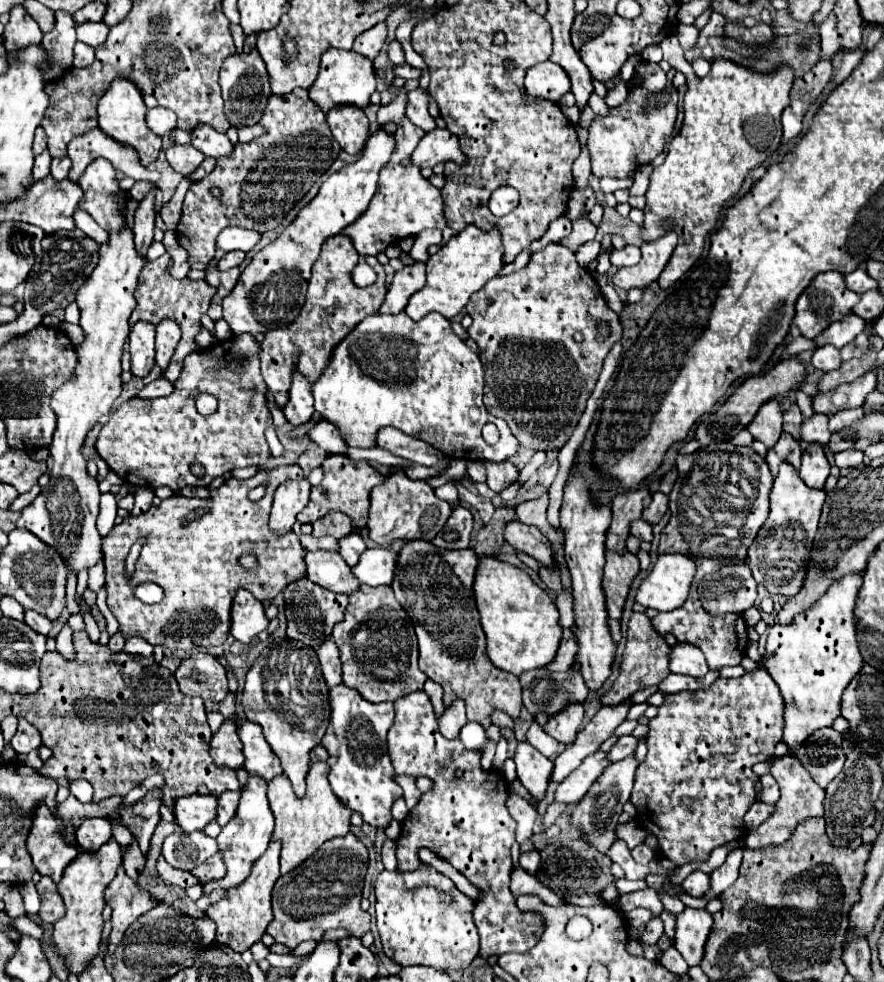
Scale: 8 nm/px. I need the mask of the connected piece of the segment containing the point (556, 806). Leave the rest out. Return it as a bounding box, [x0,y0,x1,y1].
[543,803,565,829]

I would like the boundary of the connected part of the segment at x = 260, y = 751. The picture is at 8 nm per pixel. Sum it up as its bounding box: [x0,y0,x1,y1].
[229,713,281,781]

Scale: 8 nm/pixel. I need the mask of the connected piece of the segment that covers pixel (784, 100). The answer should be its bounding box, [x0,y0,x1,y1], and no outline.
[643,35,795,290]

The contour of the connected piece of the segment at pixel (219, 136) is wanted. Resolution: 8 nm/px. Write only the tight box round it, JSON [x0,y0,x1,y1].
[191,125,233,157]

